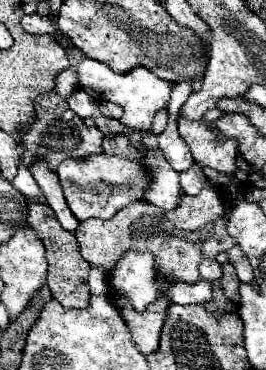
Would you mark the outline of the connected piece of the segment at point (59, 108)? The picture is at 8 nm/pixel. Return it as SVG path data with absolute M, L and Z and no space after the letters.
M53 90L49 94L43 94L37 100L37 118L27 126L23 144L27 146L27 152L23 154L25 164L29 166L35 156L45 158L49 162L51 170L57 170L57 166L71 156L85 156L85 154L97 154L103 152L103 132L97 126L85 126L83 120L69 108L65 100L61 100Z

